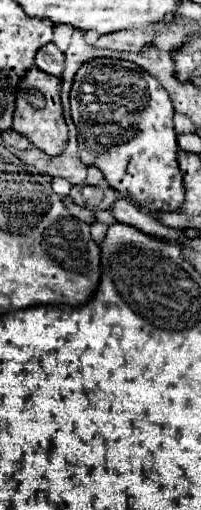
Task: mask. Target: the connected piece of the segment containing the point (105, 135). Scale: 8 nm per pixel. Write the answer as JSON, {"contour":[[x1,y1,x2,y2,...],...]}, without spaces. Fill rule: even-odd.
{"contour":[[93,58,79,66,71,86,71,116,79,138,79,158,87,166,97,166,107,182,129,194,131,200,149,210,175,210,183,202,183,184,177,164,177,136,173,130,173,104,157,78,143,68,119,58]]}

